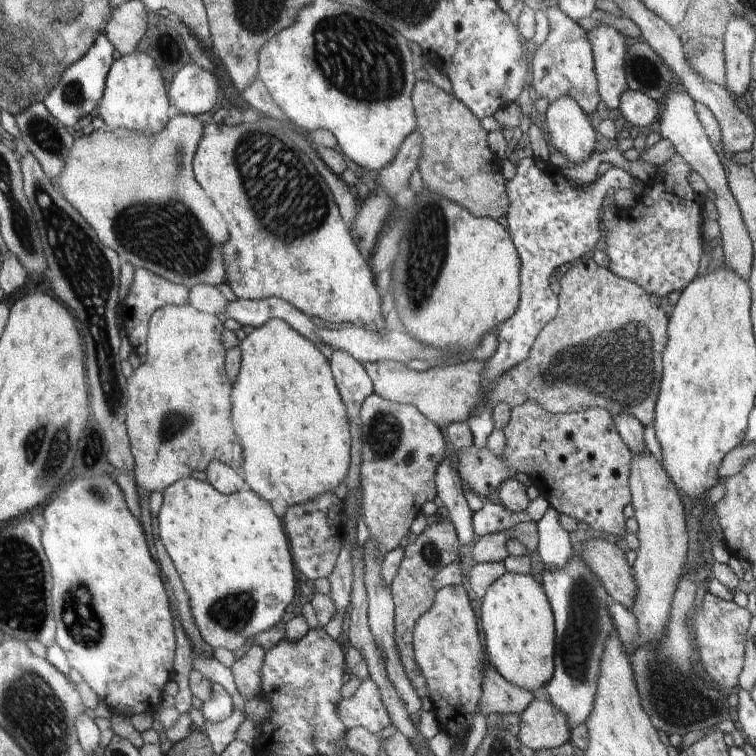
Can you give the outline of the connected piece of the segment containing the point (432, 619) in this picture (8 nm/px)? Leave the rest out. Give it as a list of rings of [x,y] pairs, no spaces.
[[[462,585],[444,587],[436,591],[432,608],[420,616],[413,630],[413,651],[421,673],[425,676],[429,686],[430,696],[434,705],[434,712],[444,729],[452,738],[455,746],[471,731],[471,718],[481,697],[481,680],[483,664],[486,662],[486,652],[480,643],[477,619],[474,610],[470,607],[468,595]]]

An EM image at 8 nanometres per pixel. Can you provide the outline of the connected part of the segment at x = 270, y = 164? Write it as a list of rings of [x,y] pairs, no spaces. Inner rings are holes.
[[[262,117],[259,122],[243,122],[235,127],[217,125],[216,123],[206,124],[193,158],[193,175],[195,176],[196,182],[198,182],[202,190],[206,193],[206,196],[218,208],[218,212],[222,214],[222,218],[228,222],[230,239],[221,246],[226,271],[225,283],[230,286],[230,290],[234,292],[238,299],[255,301],[268,297],[276,297],[289,302],[306,316],[312,318],[318,316],[318,318],[322,318],[324,322],[329,322],[330,324],[354,324],[373,333],[382,333],[384,330],[388,330],[386,328],[386,319],[382,315],[382,308],[380,307],[383,294],[376,284],[376,278],[369,265],[369,261],[362,256],[351,235],[350,228],[344,222],[340,212],[338,212],[338,206],[336,206],[336,202],[332,198],[330,188],[326,188],[324,180],[318,176],[318,172],[310,164],[308,156],[304,156],[304,152],[298,150],[296,143],[288,136],[288,133],[277,125],[277,122],[274,122],[268,117]]]

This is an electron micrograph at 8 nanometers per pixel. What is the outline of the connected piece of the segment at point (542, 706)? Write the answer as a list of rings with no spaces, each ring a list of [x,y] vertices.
[[[534,700],[519,714],[520,734],[517,736],[532,750],[556,748],[570,742],[572,728],[568,717],[550,700]]]

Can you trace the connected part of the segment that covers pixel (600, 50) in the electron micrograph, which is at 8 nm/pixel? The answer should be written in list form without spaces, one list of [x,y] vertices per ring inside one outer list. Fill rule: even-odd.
[[[598,23],[594,30],[586,32],[593,50],[599,97],[606,102],[608,108],[617,109],[622,93],[629,88],[624,68],[629,42],[606,23]]]

